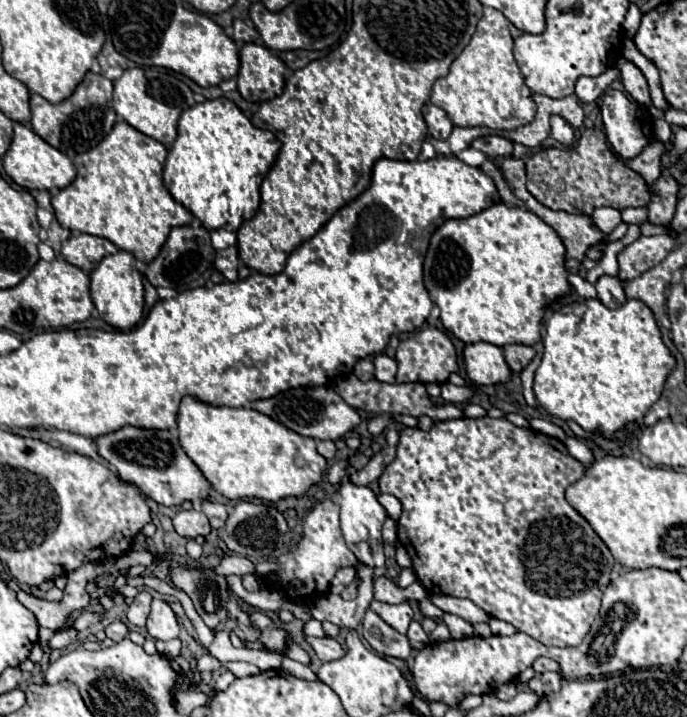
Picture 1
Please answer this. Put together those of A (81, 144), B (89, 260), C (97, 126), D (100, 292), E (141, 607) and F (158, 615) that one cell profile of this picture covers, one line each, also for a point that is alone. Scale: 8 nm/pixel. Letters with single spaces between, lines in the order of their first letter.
A C
B
D
E
F

